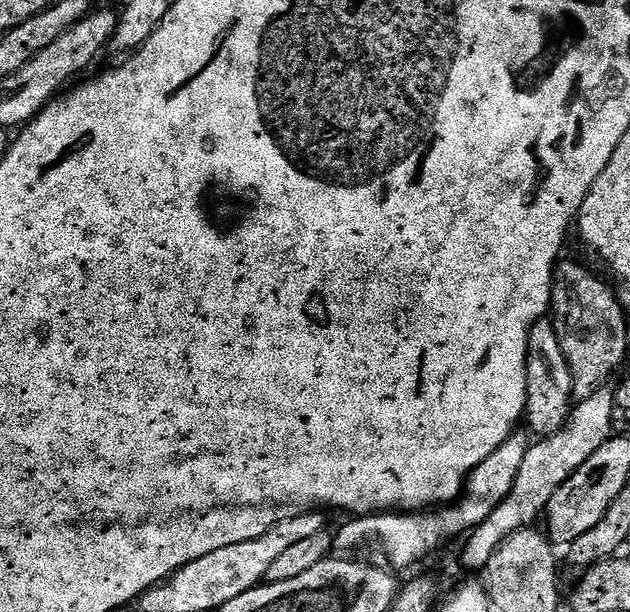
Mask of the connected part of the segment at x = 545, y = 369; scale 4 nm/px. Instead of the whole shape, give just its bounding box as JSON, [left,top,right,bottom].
[524,317,575,439]

